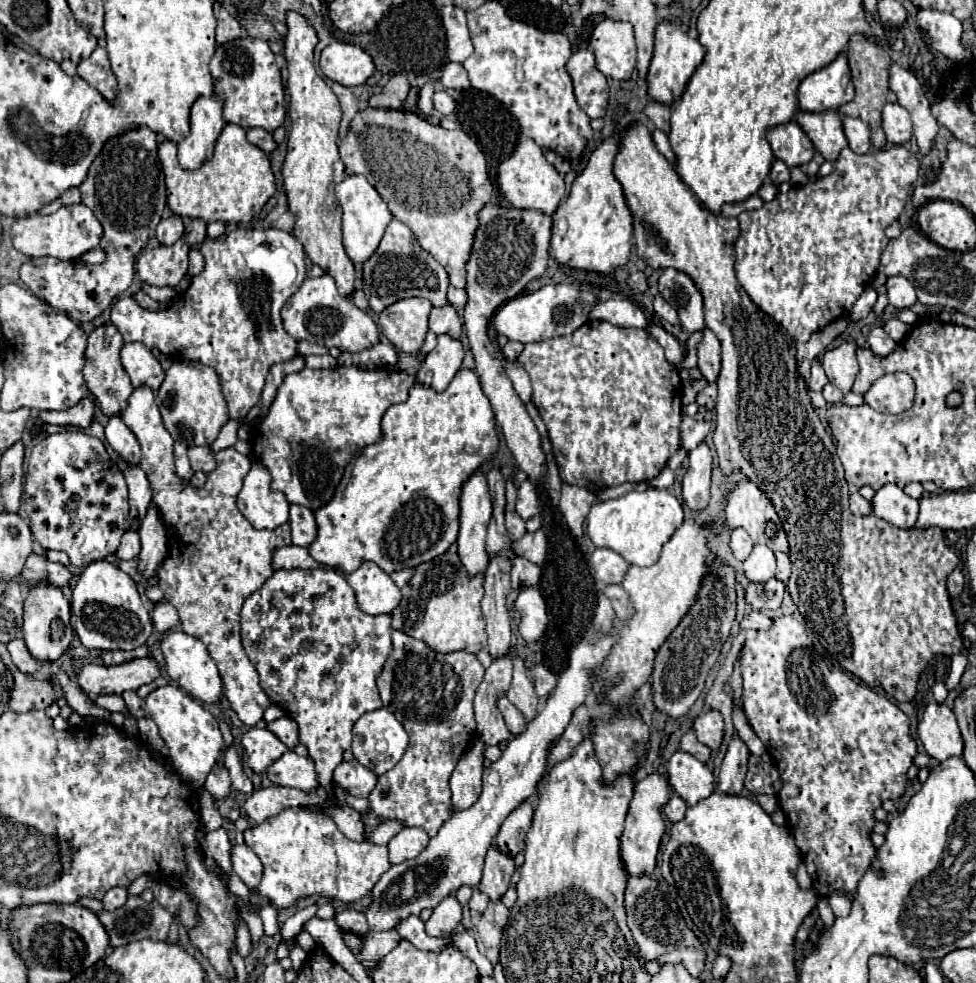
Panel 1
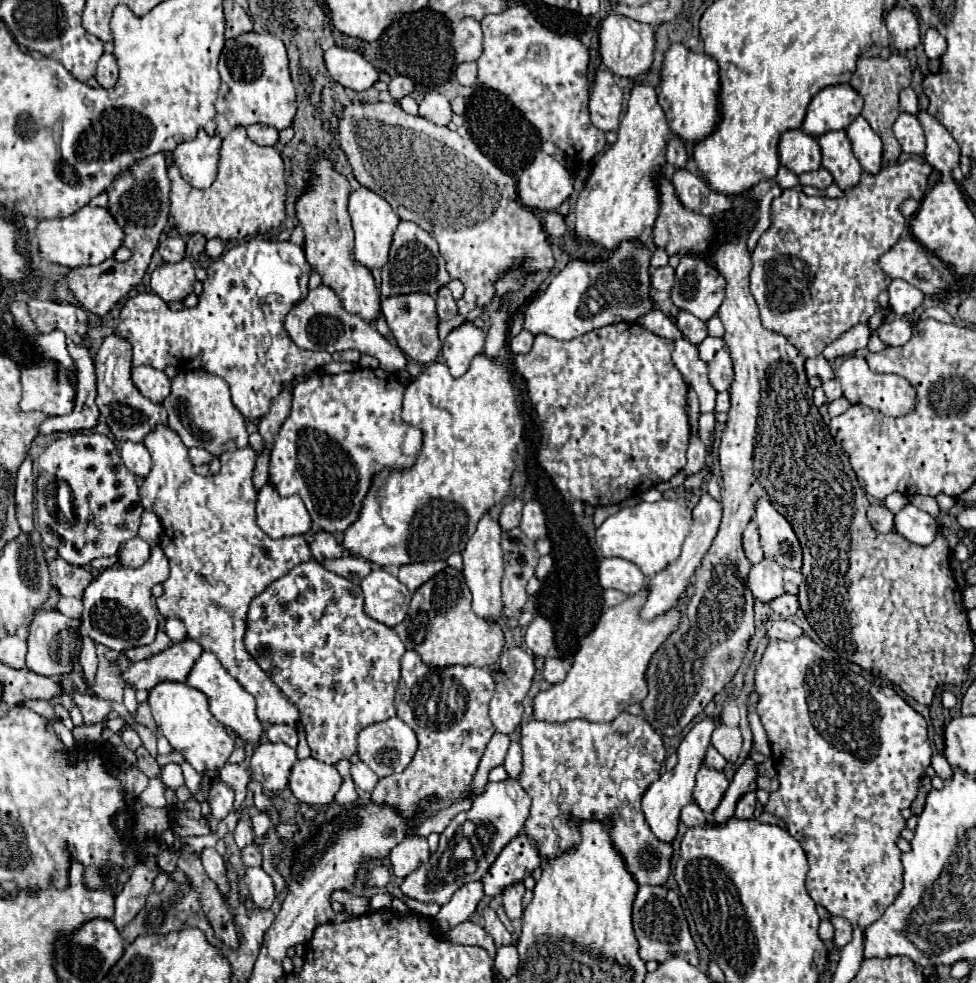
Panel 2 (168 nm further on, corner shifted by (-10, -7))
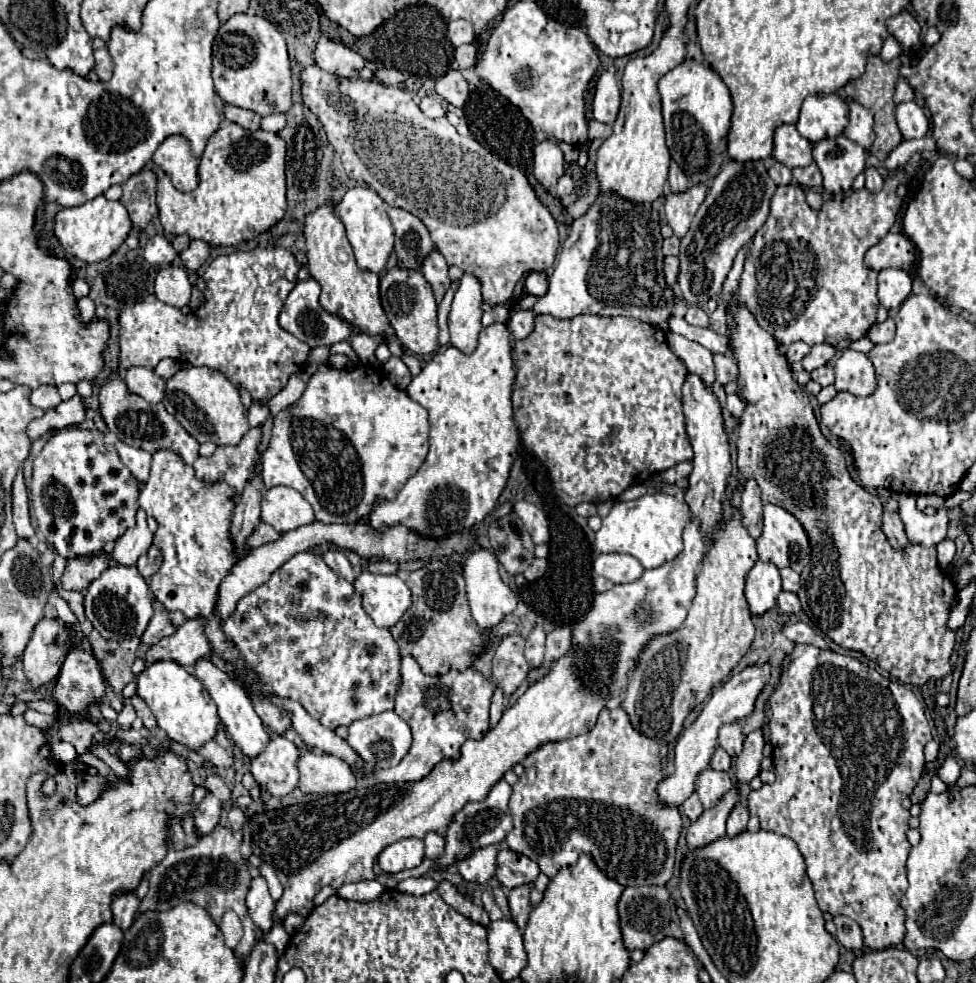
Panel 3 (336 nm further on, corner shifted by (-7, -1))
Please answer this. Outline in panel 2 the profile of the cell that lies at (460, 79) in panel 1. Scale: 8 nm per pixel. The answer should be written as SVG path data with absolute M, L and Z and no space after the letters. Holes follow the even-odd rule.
M464 62L456 68L456 78L460 84L464 86L472 86L476 82L476 72L478 72L478 66L476 62Z

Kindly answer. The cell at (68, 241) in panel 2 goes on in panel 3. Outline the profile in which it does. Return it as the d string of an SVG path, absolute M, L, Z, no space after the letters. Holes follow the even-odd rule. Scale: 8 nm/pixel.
M97 196L83 206L63 208L53 218L53 232L67 254L73 254L83 262L99 262L109 258L127 238L131 230L131 220L121 202L111 202L105 196Z

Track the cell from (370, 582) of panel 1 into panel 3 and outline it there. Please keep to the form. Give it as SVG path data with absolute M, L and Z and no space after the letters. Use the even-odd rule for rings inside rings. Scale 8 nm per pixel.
M361 572L355 590L361 592L363 608L377 626L395 626L411 606L411 590L397 574Z

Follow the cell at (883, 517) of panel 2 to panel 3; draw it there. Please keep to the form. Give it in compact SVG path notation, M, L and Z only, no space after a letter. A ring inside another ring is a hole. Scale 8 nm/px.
M883 510L883 516L881 516L881 530L883 534L887 536L887 540L895 546L895 548L903 548L909 544L907 536L905 536L905 530L903 530L903 522L899 518L897 512L889 512L889 510Z

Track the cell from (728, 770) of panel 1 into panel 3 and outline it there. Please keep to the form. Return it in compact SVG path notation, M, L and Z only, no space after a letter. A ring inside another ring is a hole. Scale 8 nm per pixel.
M735 806L727 820L727 834L739 834L739 830L745 830L747 820L749 820L747 806Z

